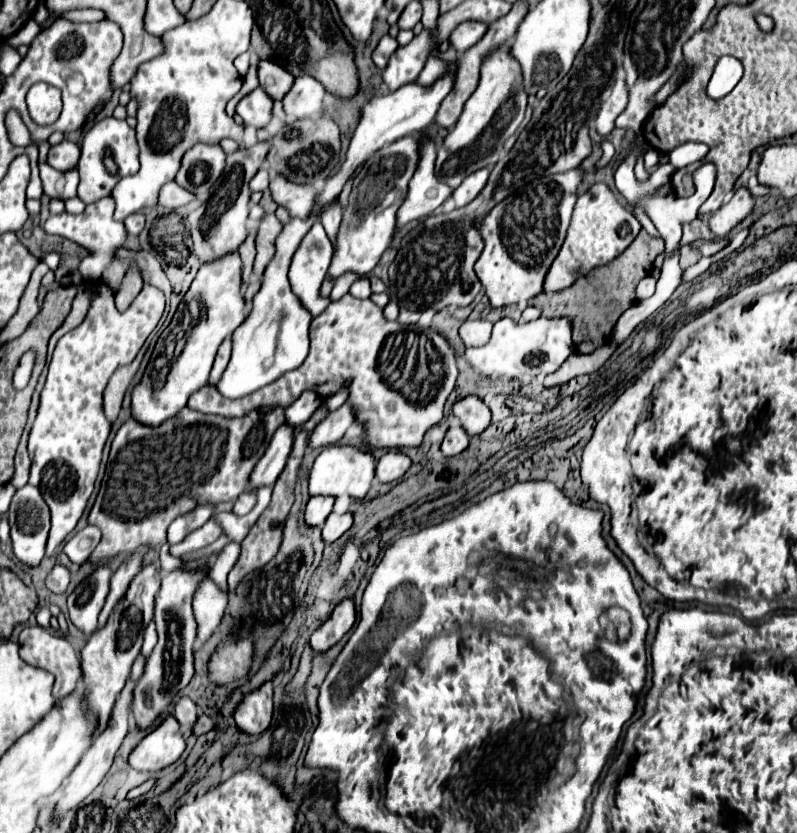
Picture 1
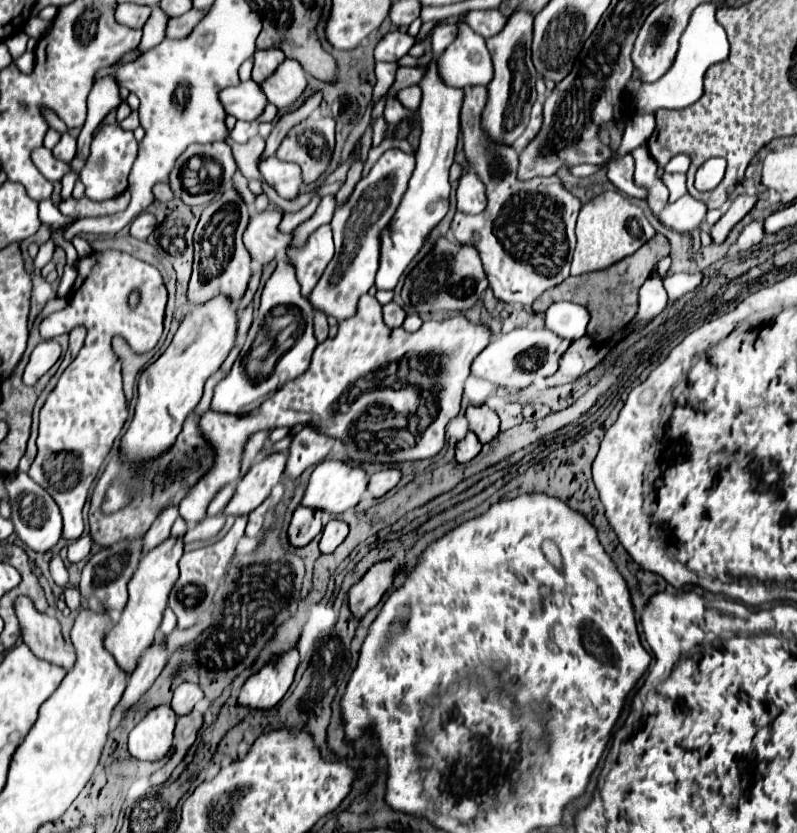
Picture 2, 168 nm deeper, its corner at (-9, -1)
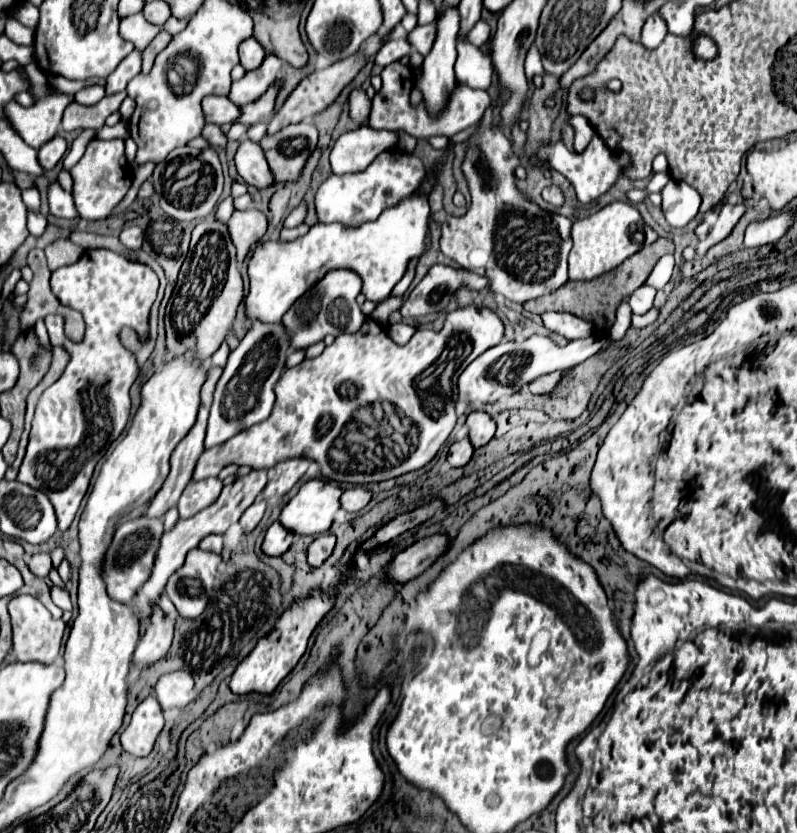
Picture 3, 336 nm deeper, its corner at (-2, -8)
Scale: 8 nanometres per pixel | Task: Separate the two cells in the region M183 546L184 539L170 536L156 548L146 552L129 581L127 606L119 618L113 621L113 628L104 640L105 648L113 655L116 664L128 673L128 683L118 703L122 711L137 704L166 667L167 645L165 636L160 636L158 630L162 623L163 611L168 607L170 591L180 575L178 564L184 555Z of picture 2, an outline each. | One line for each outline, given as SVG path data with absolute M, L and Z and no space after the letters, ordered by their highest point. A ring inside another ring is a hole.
M170 536L156 548L146 552L139 562L138 569L128 584L128 602L118 619L113 621L112 630L104 640L105 648L115 658L116 664L130 674L135 670L143 652L155 642L160 629L163 611L168 607L168 597L180 575L178 567L184 555L184 539Z
M159 635L138 659L135 670L128 674L125 692L123 692L120 703L118 703L122 711L129 710L132 705L140 701L140 697L144 696L145 692L157 680L166 664L167 645L165 644L165 636Z

